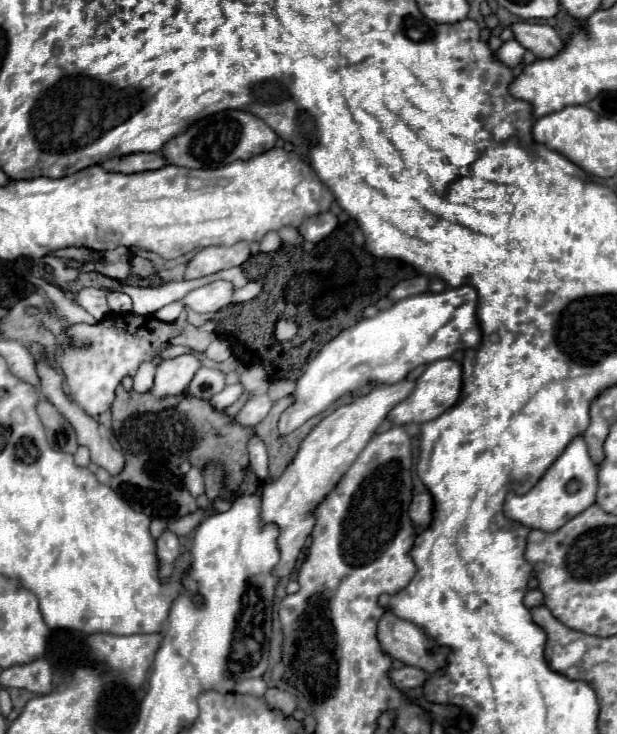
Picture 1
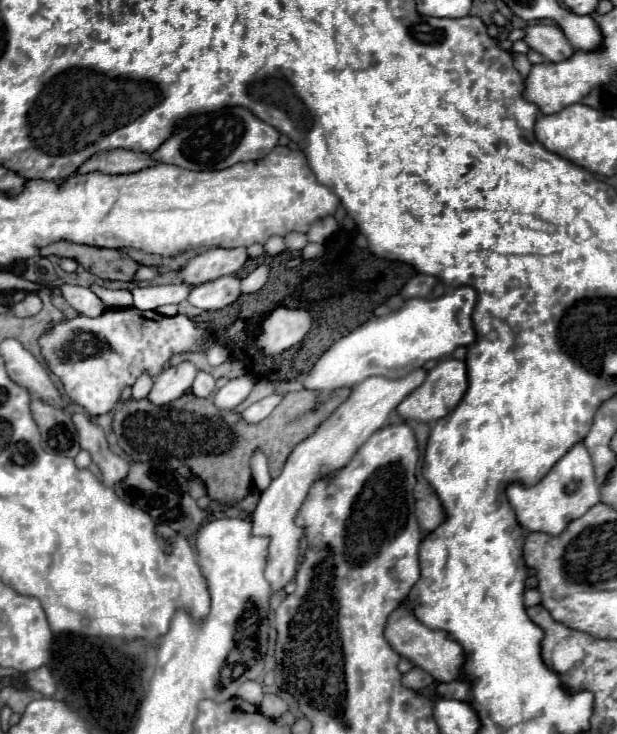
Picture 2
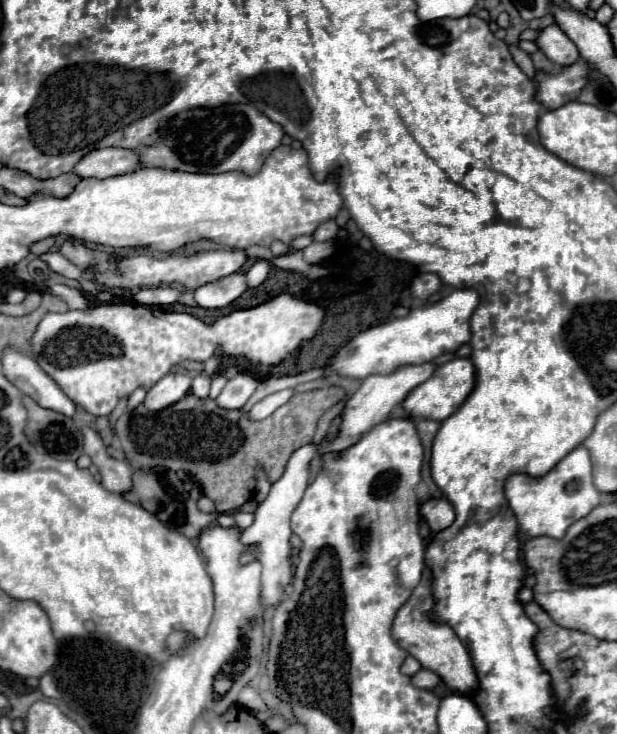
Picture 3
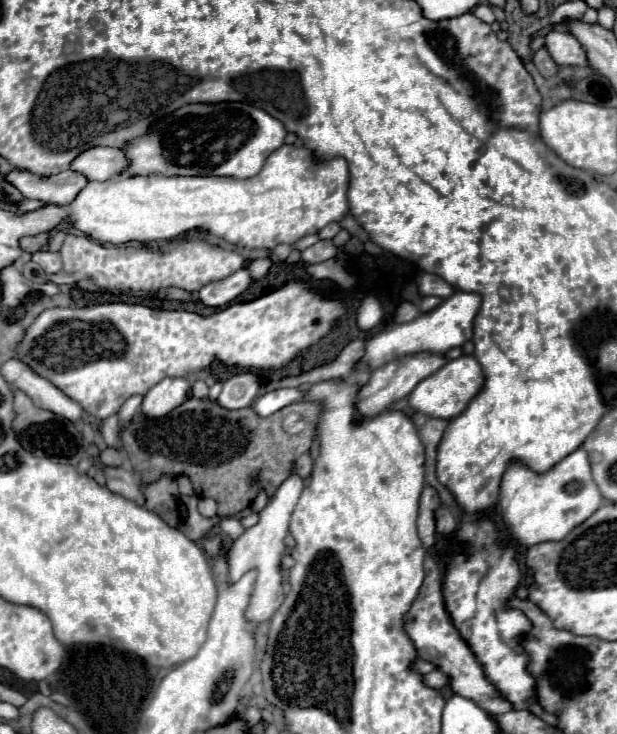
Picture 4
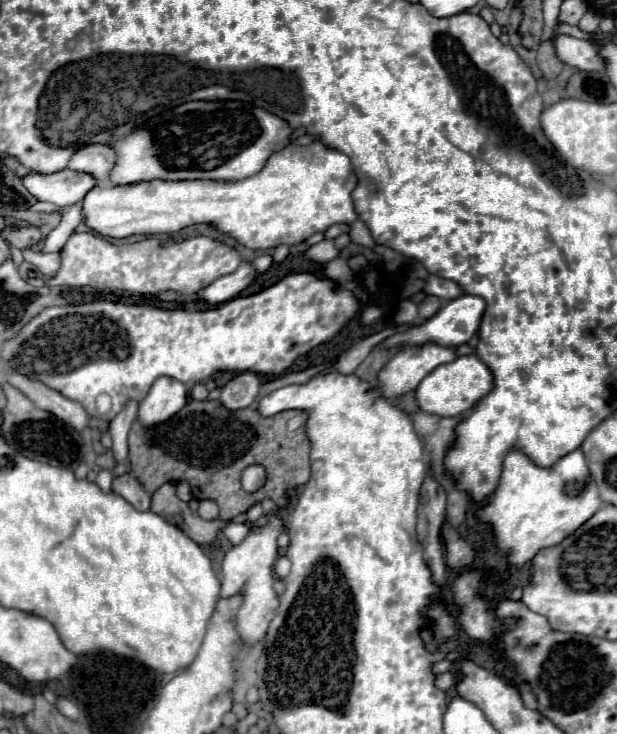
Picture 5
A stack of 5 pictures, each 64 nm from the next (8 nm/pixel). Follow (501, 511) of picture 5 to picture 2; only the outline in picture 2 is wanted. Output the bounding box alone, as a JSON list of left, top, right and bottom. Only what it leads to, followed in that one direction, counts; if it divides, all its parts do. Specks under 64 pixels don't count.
[506,442,600,536]

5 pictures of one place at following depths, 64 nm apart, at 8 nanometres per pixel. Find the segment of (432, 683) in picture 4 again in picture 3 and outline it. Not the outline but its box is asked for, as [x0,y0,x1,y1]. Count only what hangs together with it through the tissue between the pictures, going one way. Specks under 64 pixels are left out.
[412,670,440,690]

